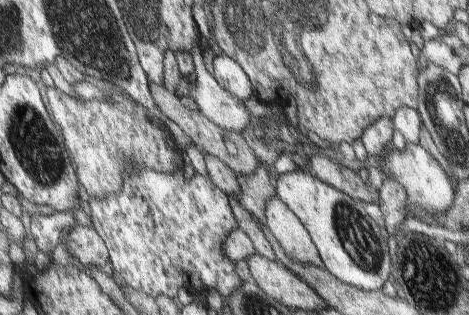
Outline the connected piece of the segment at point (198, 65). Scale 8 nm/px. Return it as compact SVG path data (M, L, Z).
M192 48L190 51L194 78L194 85L189 88L189 98L191 98L204 117L207 117L213 124L219 128L235 131L240 134L247 134L248 123L252 117L246 111L244 104L232 94L229 94L224 88L221 88L218 82L211 76L204 67L202 61L202 52L200 48Z

